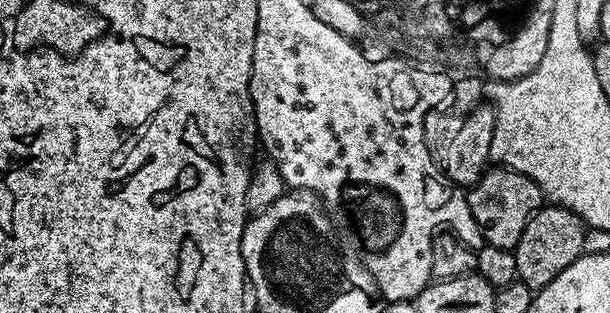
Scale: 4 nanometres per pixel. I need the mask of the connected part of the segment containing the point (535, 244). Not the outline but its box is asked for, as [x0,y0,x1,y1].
[514,203,585,291]

